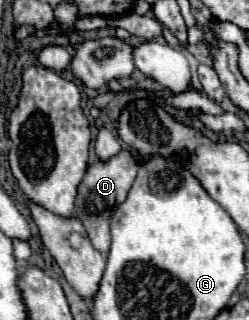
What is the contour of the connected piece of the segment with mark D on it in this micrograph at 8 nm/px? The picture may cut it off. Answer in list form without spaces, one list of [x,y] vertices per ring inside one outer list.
[[[121,151],[119,155],[111,157],[109,161],[95,161],[95,165],[87,169],[87,173],[79,185],[79,193],[75,199],[75,217],[87,229],[93,247],[97,251],[101,251],[103,255],[109,253],[109,245],[111,245],[111,235],[109,235],[111,215],[117,209],[117,205],[125,201],[125,197],[133,185],[133,179],[137,175],[137,167],[139,167],[137,159],[129,151]]]

